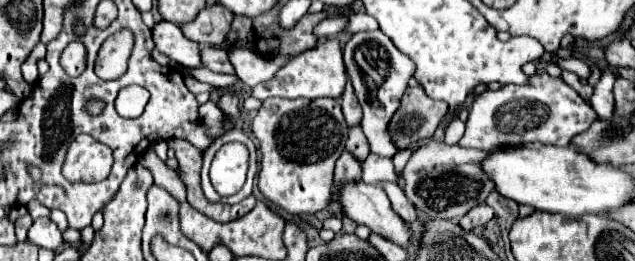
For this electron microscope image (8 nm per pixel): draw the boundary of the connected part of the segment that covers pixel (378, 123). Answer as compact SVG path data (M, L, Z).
M380 29L370 33L354 33L352 39L344 47L344 65L352 79L356 97L362 105L362 131L368 137L370 153L378 157L392 157L396 153L396 147L392 145L386 127L390 117L400 105L400 97L404 89L408 87L408 79L414 73L412 61L402 55L388 35L384 35Z

